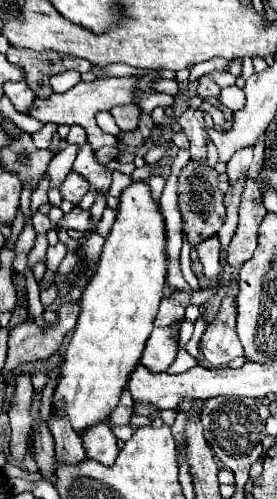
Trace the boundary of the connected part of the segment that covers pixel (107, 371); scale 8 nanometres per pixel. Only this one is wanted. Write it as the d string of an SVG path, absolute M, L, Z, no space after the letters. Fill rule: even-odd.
M132 182L120 196L118 214L114 220L114 226L104 242L98 266L94 276L84 286L82 298L80 298L80 316L78 324L74 328L72 340L66 348L64 366L58 378L58 386L54 390L52 406L56 410L64 410L74 426L74 430L82 432L92 424L98 424L110 416L110 412L116 408L116 402L120 400L120 394L126 386L126 380L134 366L140 362L144 344L154 330L154 318L158 312L158 304L164 298L166 288L166 272L168 272L168 260L166 260L166 222L164 214L160 210L160 204L152 198L150 184L144 182Z

